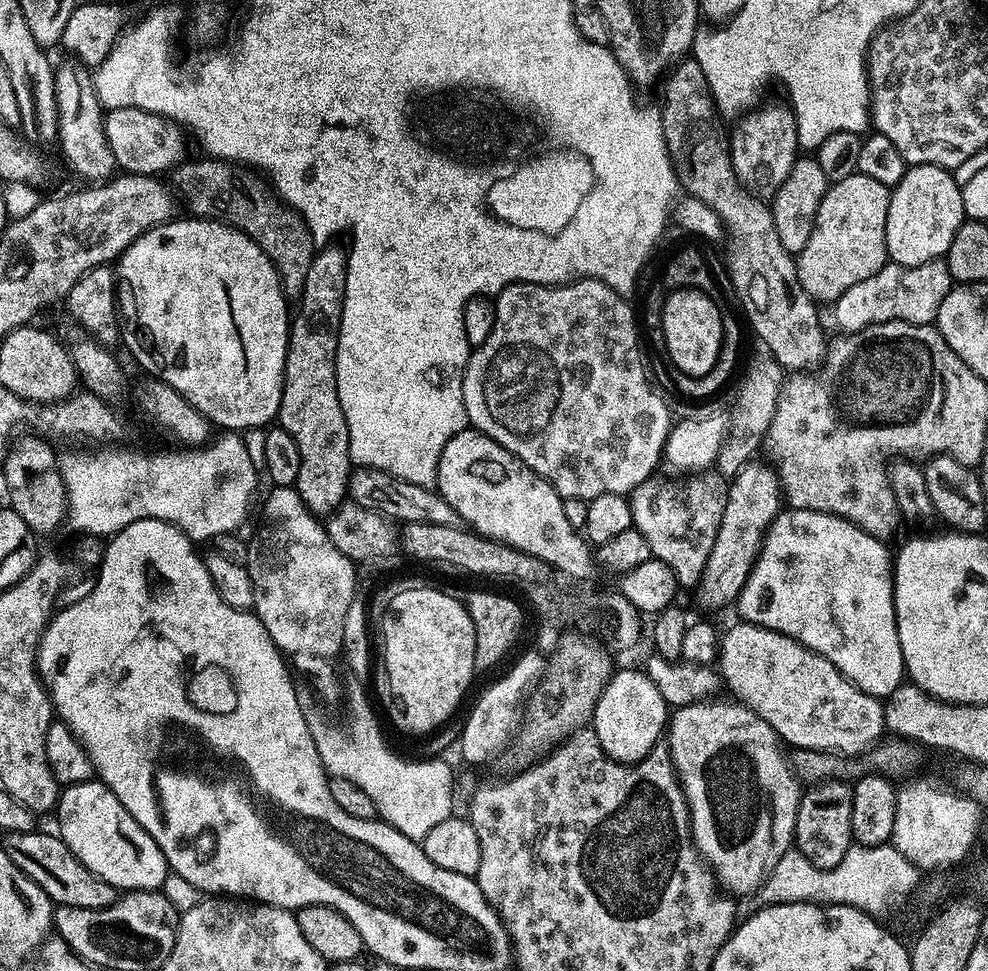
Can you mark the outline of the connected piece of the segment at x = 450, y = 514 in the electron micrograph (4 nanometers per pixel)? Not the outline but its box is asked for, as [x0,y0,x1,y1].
[347,467,462,528]

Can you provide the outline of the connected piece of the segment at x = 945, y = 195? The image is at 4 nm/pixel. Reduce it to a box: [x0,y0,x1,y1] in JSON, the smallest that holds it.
[886,164,964,266]

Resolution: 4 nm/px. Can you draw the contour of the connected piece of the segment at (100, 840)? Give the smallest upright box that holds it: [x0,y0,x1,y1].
[54,778,170,890]

